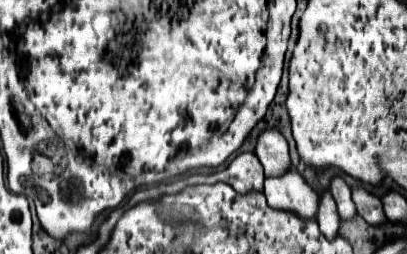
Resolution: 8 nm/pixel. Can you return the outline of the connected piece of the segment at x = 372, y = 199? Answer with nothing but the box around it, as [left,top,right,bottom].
[353,189,387,225]

